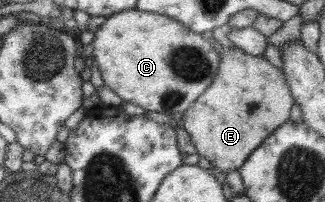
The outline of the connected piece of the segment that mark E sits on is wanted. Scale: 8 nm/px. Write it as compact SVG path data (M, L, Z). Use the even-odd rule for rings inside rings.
M234 47L220 53L217 75L211 85L191 104L182 117L183 127L191 136L197 154L212 162L215 168L227 175L231 170L239 170L249 155L263 143L283 123L289 121L294 104L284 71L271 64L264 55L249 55Z

